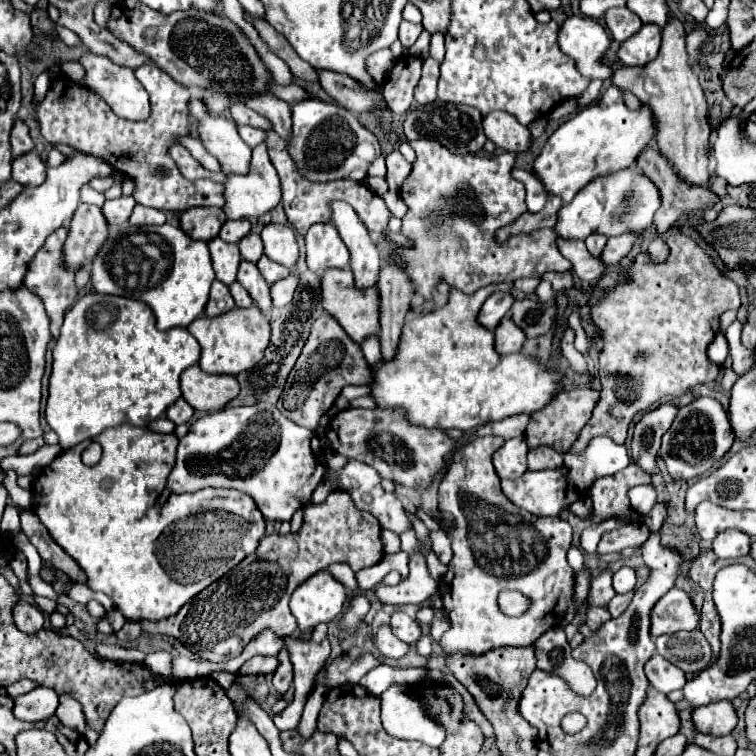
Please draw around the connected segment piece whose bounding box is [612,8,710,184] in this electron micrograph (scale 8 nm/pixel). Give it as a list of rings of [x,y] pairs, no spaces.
[[[668,8],[670,12],[670,24],[666,24],[666,28],[662,28],[662,48],[656,60],[648,62],[642,68],[620,68],[614,72],[612,76],[612,84],[626,88],[630,92],[634,92],[644,104],[648,104],[652,108],[652,112],[658,116],[658,150],[662,152],[662,156],[668,158],[668,162],[674,166],[674,170],[690,184],[704,184],[708,182],[710,174],[708,174],[708,160],[710,160],[710,124],[706,118],[706,98],[704,92],[698,84],[698,76],[694,74],[694,70],[688,64],[688,50],[686,50],[686,32],[684,32],[684,24],[680,22],[680,18],[676,16],[676,12],[672,8]]]

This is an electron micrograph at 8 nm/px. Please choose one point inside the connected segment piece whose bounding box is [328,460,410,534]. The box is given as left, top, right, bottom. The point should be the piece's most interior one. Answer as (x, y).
(360, 481)

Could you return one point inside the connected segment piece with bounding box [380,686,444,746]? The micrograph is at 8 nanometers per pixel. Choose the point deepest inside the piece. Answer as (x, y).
(403, 718)

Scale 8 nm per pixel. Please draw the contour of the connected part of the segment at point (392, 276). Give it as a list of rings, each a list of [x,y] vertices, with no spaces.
[[[386,264],[380,270],[378,294],[380,294],[382,358],[390,360],[394,356],[398,340],[400,340],[400,330],[402,330],[404,316],[410,310],[410,300],[414,296],[414,286],[398,266]]]

